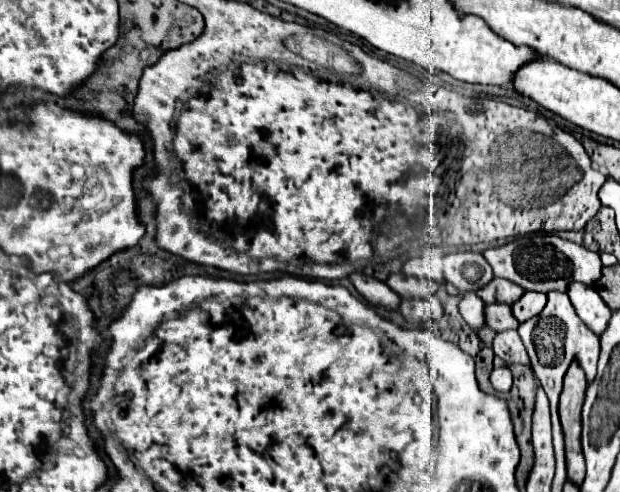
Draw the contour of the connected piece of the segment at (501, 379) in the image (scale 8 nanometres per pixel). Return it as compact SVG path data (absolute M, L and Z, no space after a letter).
M502 366L502 368L494 368L492 370L492 376L490 376L490 382L494 386L494 390L498 392L508 392L512 388L512 372L508 366Z

